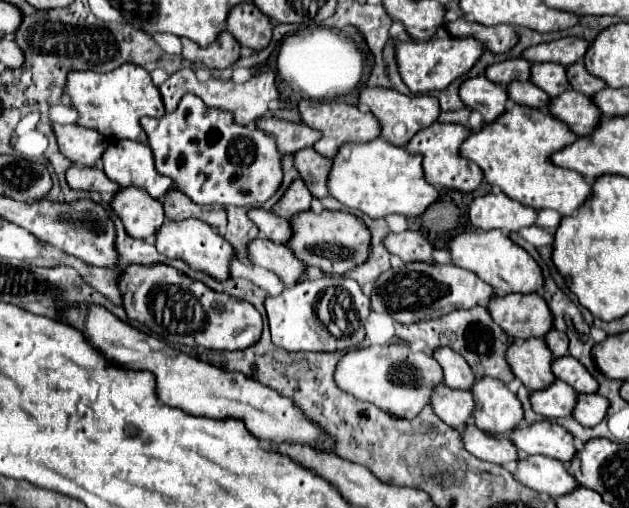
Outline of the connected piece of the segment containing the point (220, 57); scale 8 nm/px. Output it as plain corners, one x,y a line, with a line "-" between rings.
227,30
207,48
201,48
187,38
181,38
181,42
183,42
183,58
195,64
203,64
207,68
219,68
219,70
231,68
241,56
239,42

